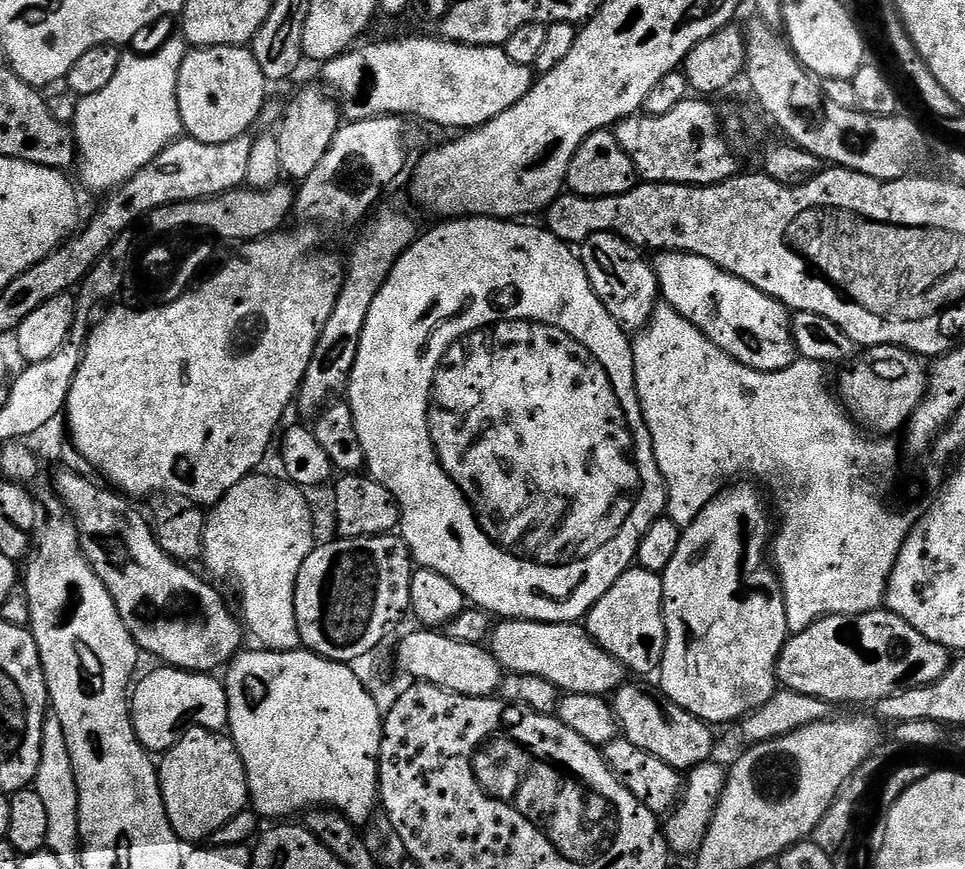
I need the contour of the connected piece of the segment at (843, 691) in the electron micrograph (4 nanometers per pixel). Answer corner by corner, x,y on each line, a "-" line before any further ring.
877,610
864,612
860,616
827,616
816,624
810,625
806,630
789,635
788,641
784,643
784,648
781,650
780,657
776,663
776,679
789,692
797,692
798,694
813,696
819,700
827,700
833,706
868,703
868,705
871,705
882,698
893,696
896,692
902,692
905,688
917,688
918,686
926,686
927,684
938,682
938,678
942,678
942,674
946,674
949,663
949,649
943,648
938,642
930,642
930,638
918,634
918,630
914,630
914,626
910,626
910,622
906,622
898,614
887,610

